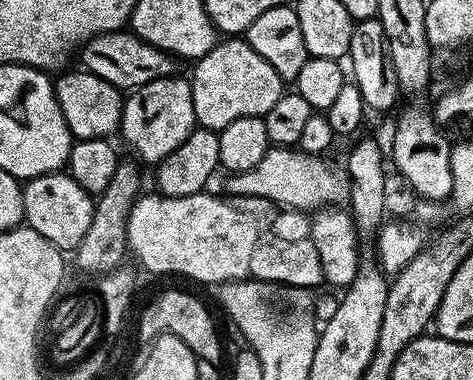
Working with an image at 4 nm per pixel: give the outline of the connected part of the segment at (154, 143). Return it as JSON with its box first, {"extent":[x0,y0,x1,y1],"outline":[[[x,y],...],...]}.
{"extent":[119,77,197,164],"outline":[[[181,77],[151,80],[151,84],[139,87],[125,98],[119,134],[125,137],[126,144],[138,154],[136,157],[142,163],[156,164],[171,156],[197,126],[193,84],[188,77]]]}

